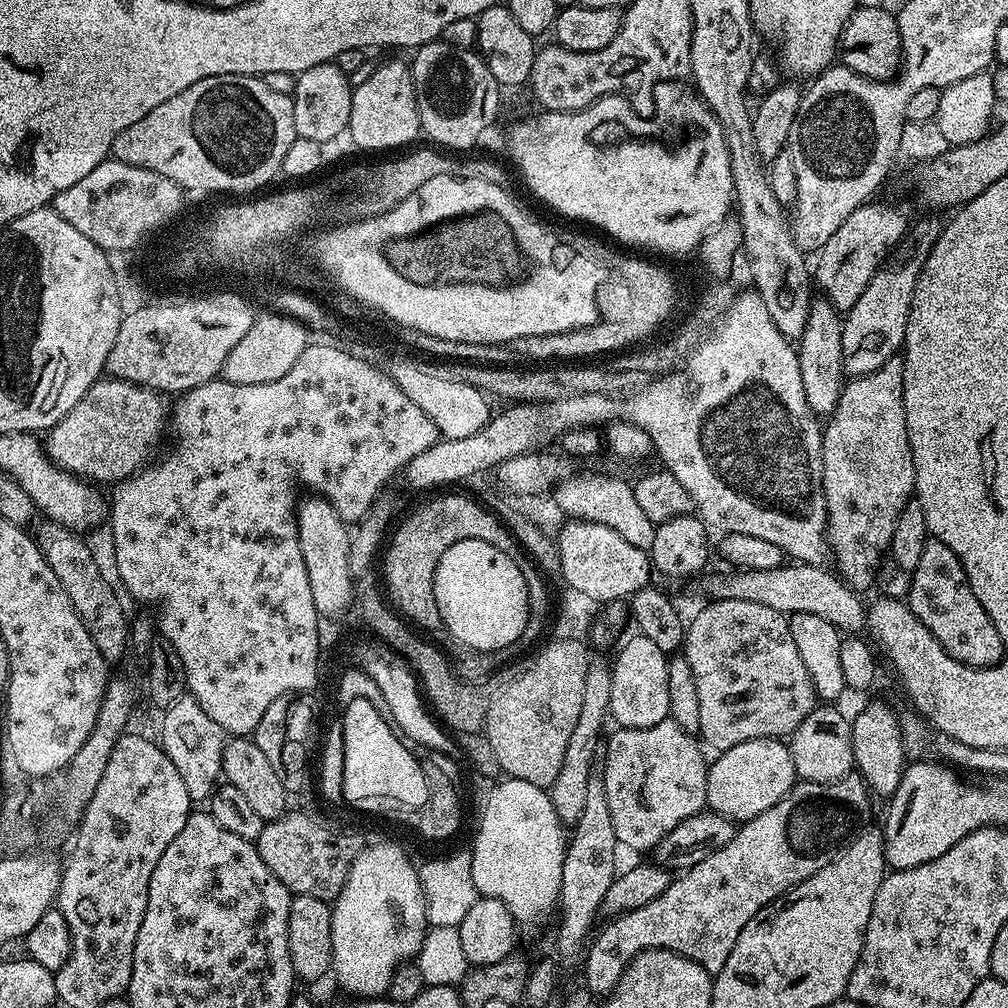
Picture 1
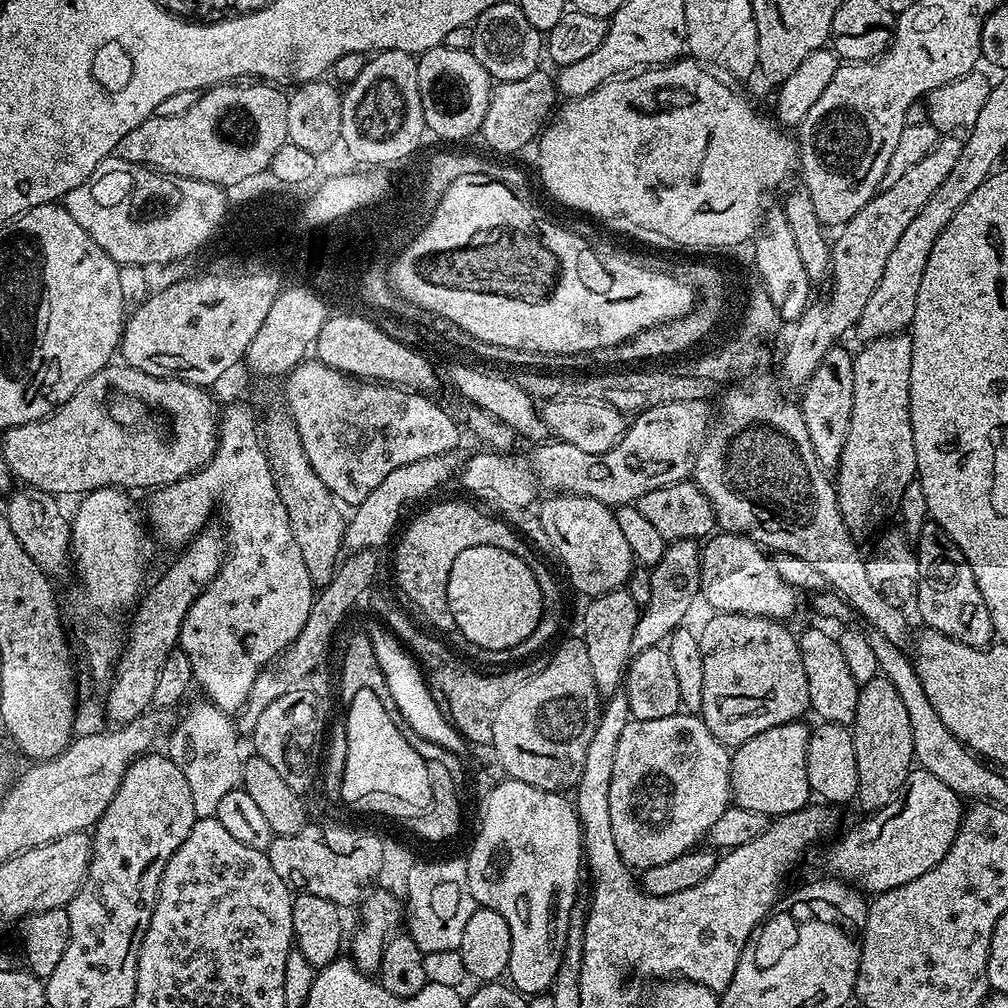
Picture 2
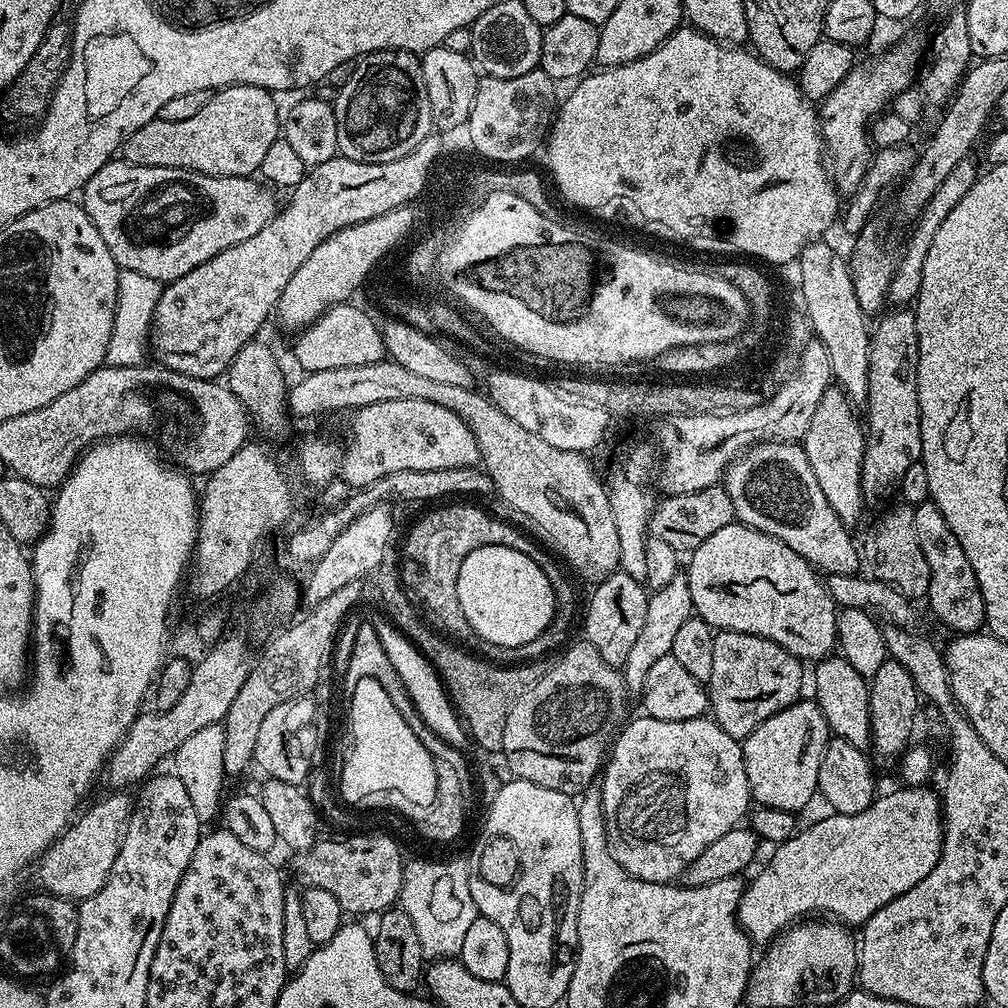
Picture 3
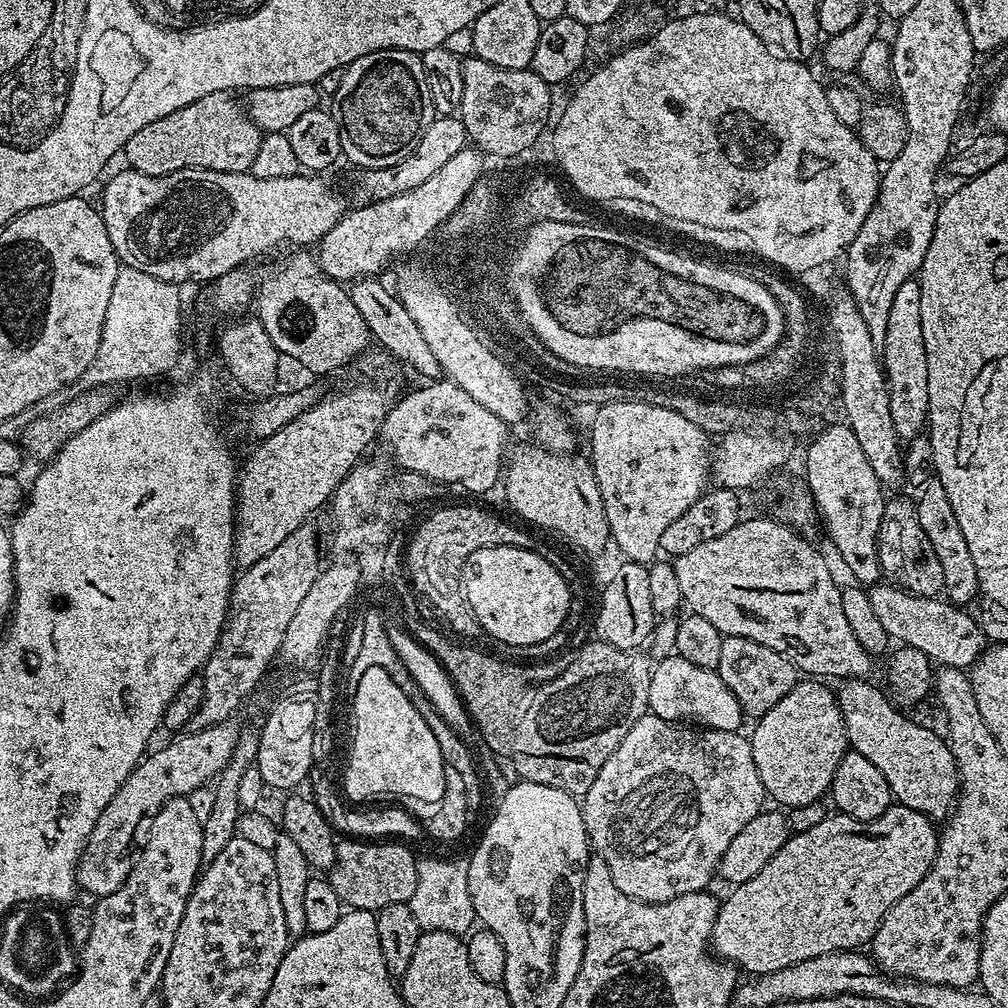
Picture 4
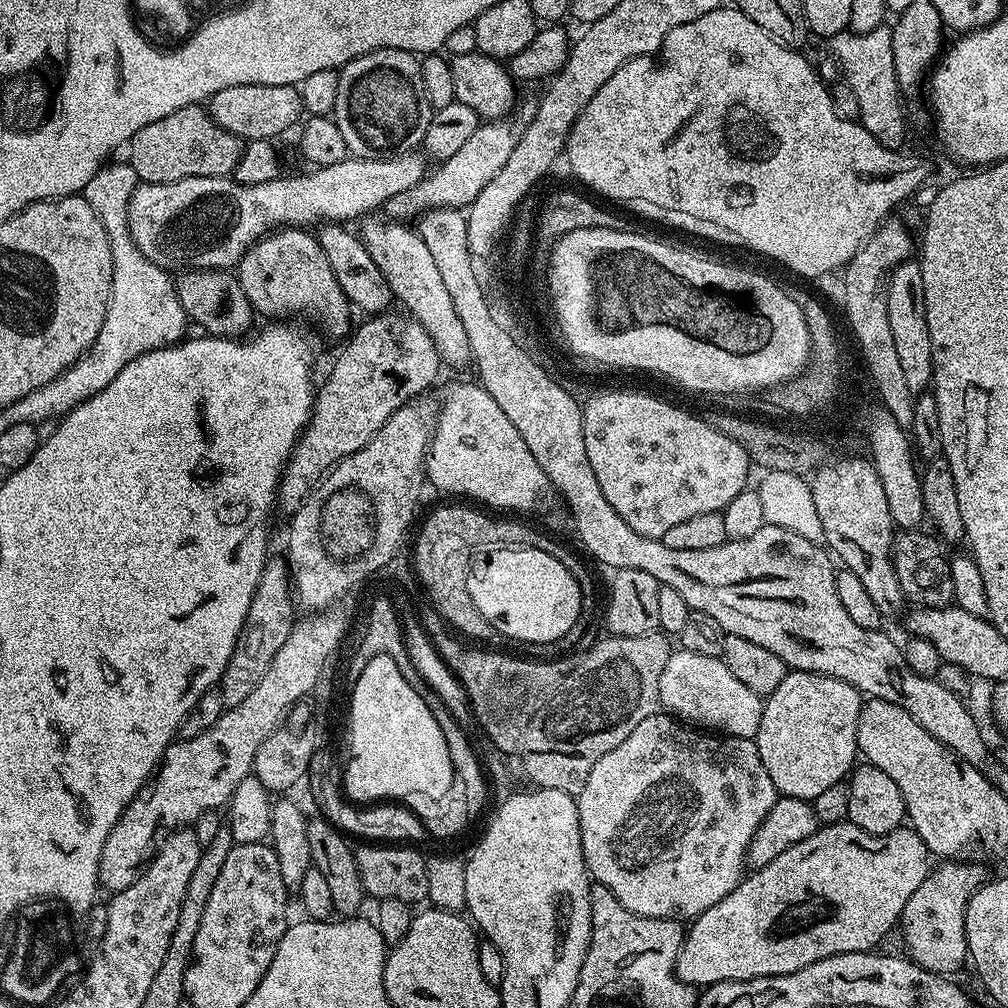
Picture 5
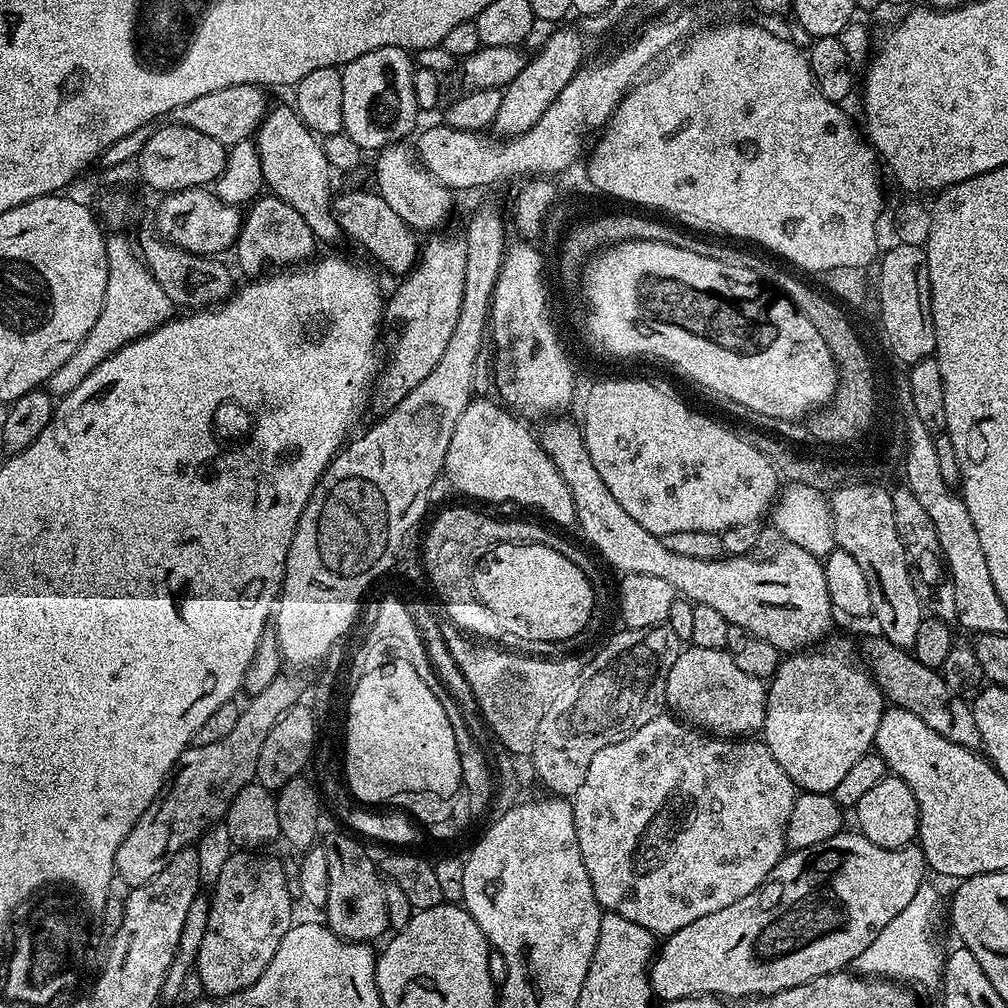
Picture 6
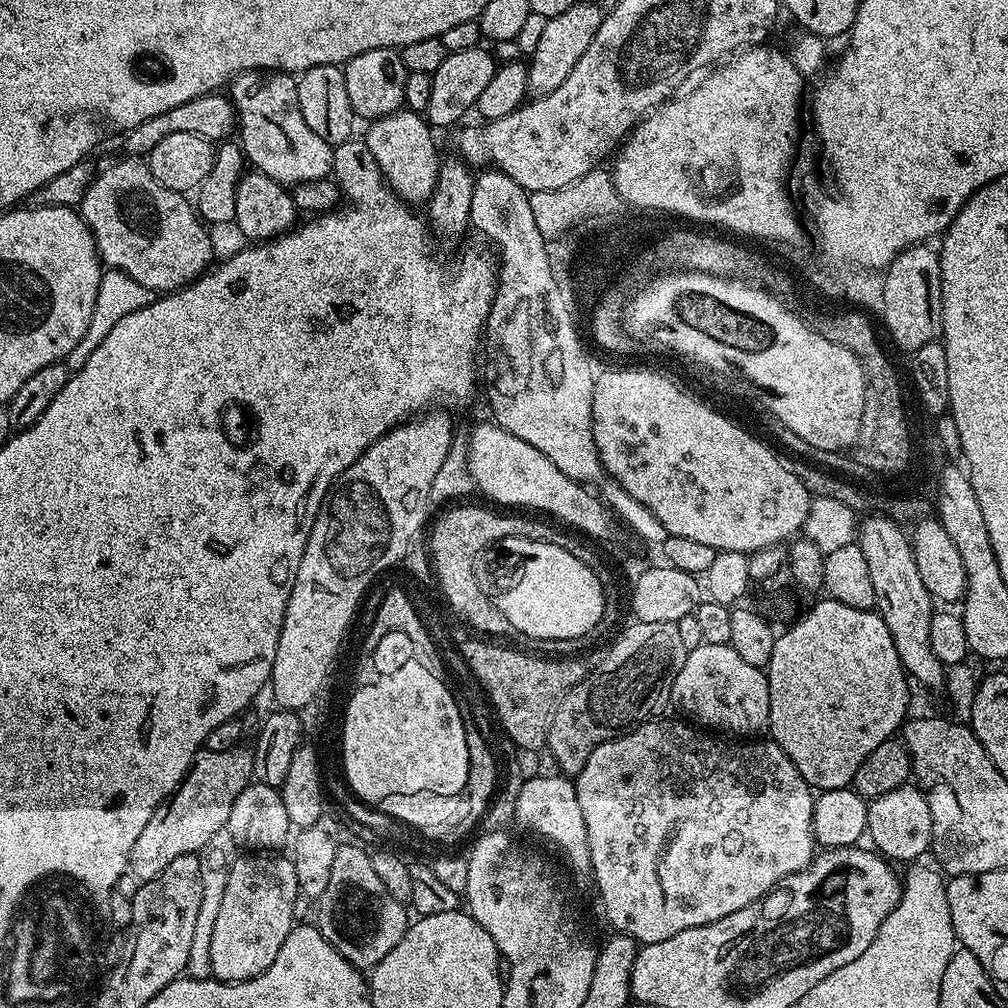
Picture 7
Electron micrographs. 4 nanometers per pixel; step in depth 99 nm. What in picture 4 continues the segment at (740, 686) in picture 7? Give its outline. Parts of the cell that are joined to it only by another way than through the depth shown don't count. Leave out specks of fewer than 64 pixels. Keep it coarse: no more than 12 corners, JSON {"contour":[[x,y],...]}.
{"contour":[[655,661],[648,712],[727,732],[746,720],[717,669]]}

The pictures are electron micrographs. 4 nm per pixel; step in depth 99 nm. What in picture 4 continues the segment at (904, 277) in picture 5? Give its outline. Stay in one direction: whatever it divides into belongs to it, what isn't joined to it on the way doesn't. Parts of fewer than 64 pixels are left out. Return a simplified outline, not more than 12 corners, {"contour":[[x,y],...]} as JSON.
{"contour":[[919,279],[902,282],[882,345],[901,441],[928,423]]}

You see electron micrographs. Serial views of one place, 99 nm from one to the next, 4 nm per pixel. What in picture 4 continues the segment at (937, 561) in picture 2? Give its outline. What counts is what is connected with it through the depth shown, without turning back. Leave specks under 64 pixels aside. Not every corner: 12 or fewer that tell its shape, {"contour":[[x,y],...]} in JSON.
{"contour":[[930,478],[915,497],[949,604],[968,606],[978,570],[942,482]]}

